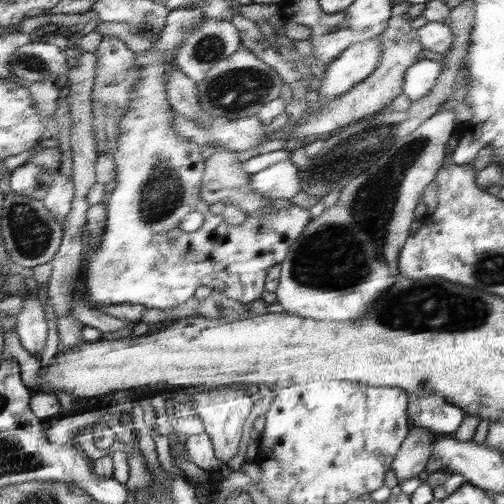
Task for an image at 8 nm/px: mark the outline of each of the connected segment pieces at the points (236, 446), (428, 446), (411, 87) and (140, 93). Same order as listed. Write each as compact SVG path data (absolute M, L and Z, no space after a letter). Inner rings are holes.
M224 387L212 392L206 392L206 394L192 396L192 398L193 401L188 406L192 406L197 411L196 415L203 422L205 433L212 441L215 457L223 463L228 463L240 452L240 440L242 440L242 432L245 432L243 424L254 405L252 400L244 391L228 391ZM207 424L211 424L211 426ZM213 424L223 425L214 426Z
M414 425L407 432L407 438L404 439L392 467L399 480L398 484L409 478L418 477L418 474L425 470L432 459L433 446L437 438L438 433L418 425Z
M422 58L418 63L408 68L403 84L403 93L410 100L422 103L422 98L432 90L441 72L441 64Z
M176 7L167 16L167 23L156 37L153 48L136 55L136 69L140 74L131 88L131 103L119 122L119 133L111 138L109 145L115 145L116 186L106 207L107 221L105 233L98 246L91 246L87 256L82 258L79 270L82 290L89 304L97 308L118 306L118 304L140 304L158 311L174 311L180 305L188 304L195 296L196 289L207 286L220 292L228 299L241 304L262 299L266 288L267 274L272 266L280 265L288 254L294 240L302 234L304 227L312 220L308 210L292 204L288 208L274 210L269 214L248 216L242 225L232 226L221 215L210 213L209 204L200 198L206 160L211 155L208 144L197 143L181 135L173 125L173 108L165 84L168 69L174 63L177 46L205 18L202 9ZM189 212L203 214L203 226L193 232L180 229L180 222Z

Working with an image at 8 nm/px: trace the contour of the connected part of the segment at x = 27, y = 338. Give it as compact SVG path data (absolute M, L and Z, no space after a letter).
M30 294L22 298L22 311L19 315L20 343L30 354L41 356L48 338L48 320L42 302L37 295Z

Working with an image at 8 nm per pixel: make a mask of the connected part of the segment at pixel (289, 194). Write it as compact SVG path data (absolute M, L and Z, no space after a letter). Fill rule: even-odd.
M291 160L278 162L252 175L252 188L274 200L290 200L302 191L299 173Z

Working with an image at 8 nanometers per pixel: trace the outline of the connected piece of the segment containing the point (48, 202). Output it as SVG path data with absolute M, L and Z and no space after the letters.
M59 169L53 174L53 182L49 186L47 195L41 200L52 216L62 225L71 211L71 204L75 195L75 186L71 177L63 175Z

